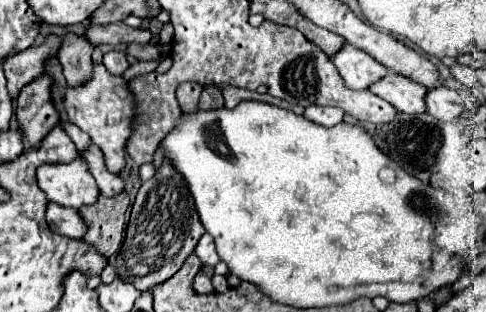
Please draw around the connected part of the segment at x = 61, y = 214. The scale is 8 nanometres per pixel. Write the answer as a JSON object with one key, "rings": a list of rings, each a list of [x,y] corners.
{"rings":[[[48,204],[46,210],[46,220],[52,232],[68,236],[68,238],[82,238],[86,222],[82,222],[82,216],[74,208],[64,208],[58,204]]]}

